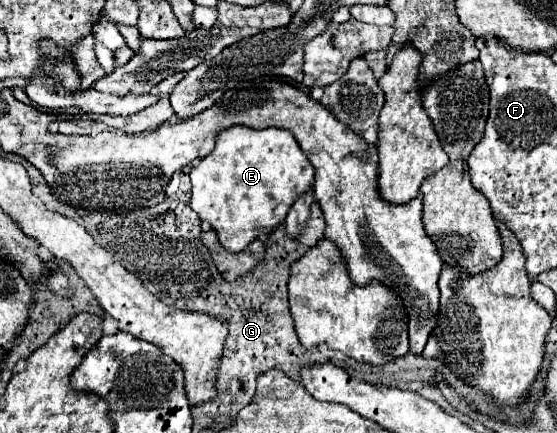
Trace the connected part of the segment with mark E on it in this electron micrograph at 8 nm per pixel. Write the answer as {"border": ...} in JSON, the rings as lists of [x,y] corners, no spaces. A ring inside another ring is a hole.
{"border":[[[229,127],[217,133],[217,143],[211,155],[201,159],[193,169],[191,169],[191,183],[193,183],[193,197],[191,197],[191,207],[193,211],[211,227],[215,229],[221,245],[237,253],[245,249],[259,233],[271,233],[277,225],[285,221],[285,215],[293,201],[305,193],[313,185],[315,179],[315,169],[309,165],[309,159],[305,153],[301,153],[301,147],[297,145],[297,139],[293,133],[283,131],[283,129],[247,129],[247,127]]]}

